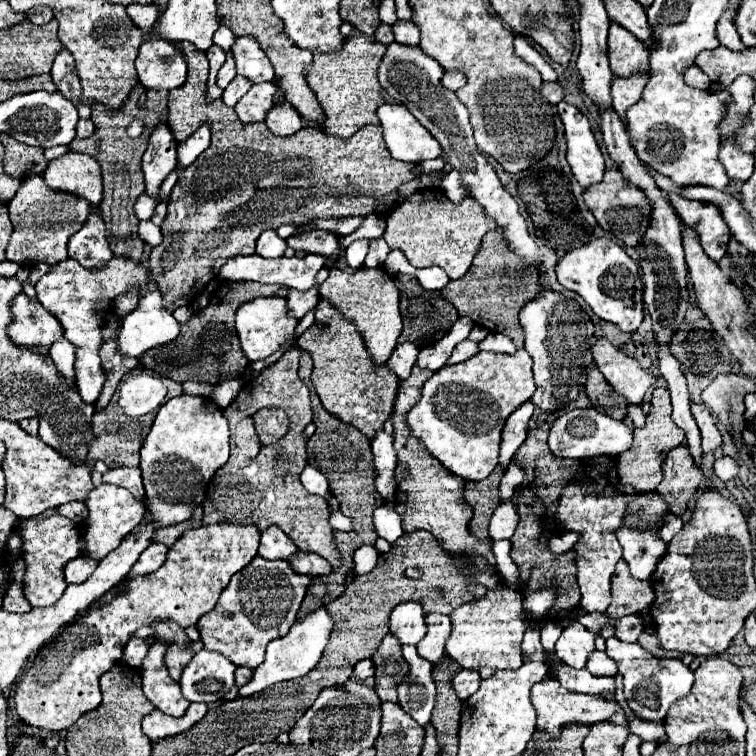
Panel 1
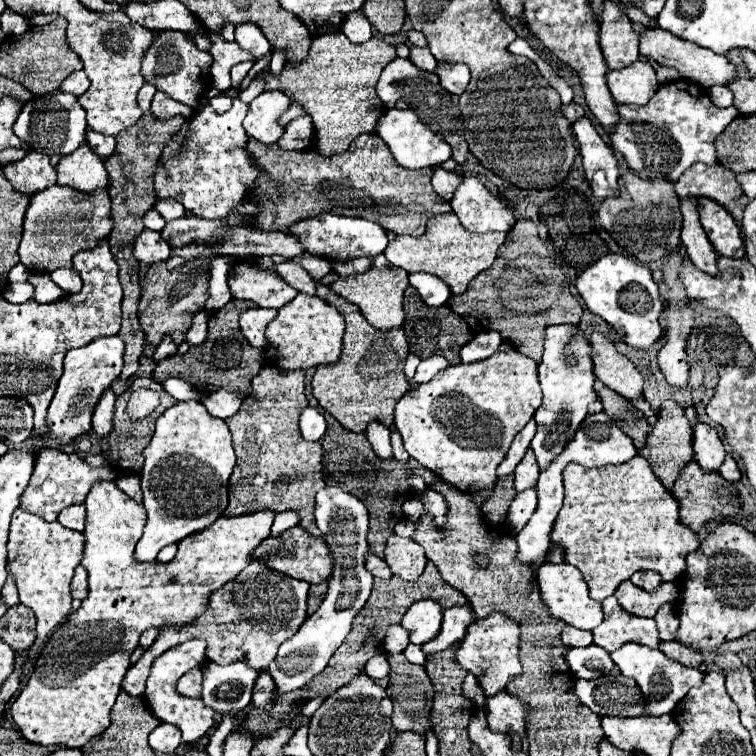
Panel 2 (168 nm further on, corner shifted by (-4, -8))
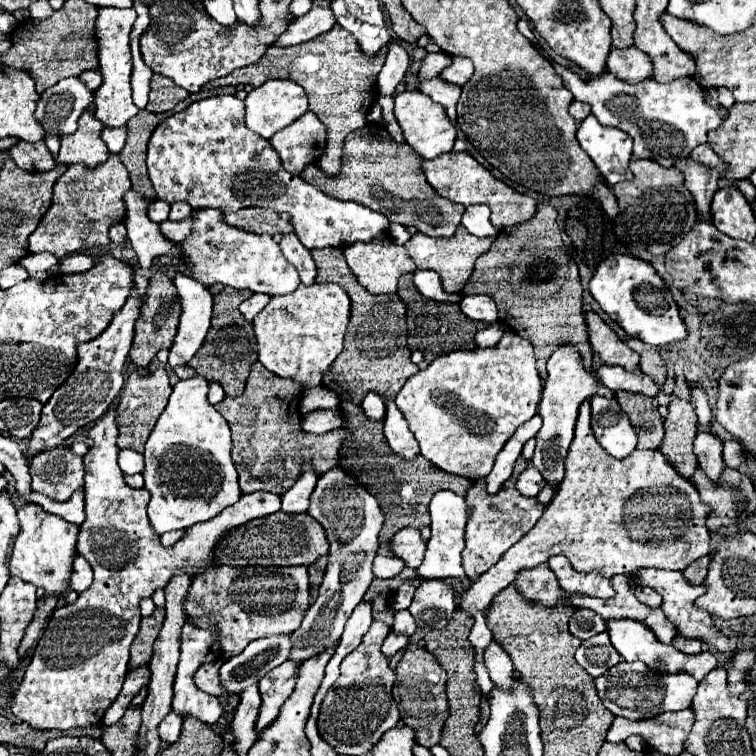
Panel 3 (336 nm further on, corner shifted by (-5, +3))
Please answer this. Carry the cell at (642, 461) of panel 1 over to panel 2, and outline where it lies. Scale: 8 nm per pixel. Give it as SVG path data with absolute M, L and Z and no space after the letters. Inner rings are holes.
M663 402L661 410L659 410L659 420L657 424L651 428L649 436L647 436L647 446L643 450L639 450L641 456L645 456L653 468L653 472L657 474L659 480L663 480L665 488L673 488L681 468L685 468L685 464L689 464L693 460L693 448L691 448L691 434L693 428L685 416L685 410L677 404L677 402Z

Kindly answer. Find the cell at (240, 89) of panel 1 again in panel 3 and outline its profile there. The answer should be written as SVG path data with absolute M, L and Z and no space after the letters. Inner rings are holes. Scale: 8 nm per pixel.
M214 95L192 103L188 109L174 113L162 121L148 143L148 173L158 199L166 203L188 201L192 209L218 209L218 211L238 211L244 207L274 209L276 213L288 213L294 233L308 249L324 247L348 247L352 243L370 243L378 235L388 233L390 221L382 213L366 209L354 201L340 201L324 195L316 187L308 185L304 179L294 177L282 169L278 153L272 149L270 141L252 133L244 123L244 101L236 95Z

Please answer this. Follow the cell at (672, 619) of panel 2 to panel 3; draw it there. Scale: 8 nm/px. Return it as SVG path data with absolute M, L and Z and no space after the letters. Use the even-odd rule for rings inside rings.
M638 569L634 573L634 583L636 585L646 585L646 587L652 587L654 591L658 591L662 595L662 609L666 613L666 619L678 629L678 633L686 639L700 639L700 641L708 641L708 639L714 639L714 641L708 641L710 647L714 647L724 659L732 659L736 653L730 645L730 639L720 635L720 631L714 627L712 623L712 617L702 611L702 609L696 609L694 607L694 601L706 591L702 585L694 587L690 585L684 577L682 577L682 571L668 571L668 569Z

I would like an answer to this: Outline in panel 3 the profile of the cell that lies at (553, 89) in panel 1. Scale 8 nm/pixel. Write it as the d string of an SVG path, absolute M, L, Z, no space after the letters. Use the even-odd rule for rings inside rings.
M572 101L570 103L570 115L576 119L576 123L580 123L584 117L590 115L590 105L580 103L580 101Z

